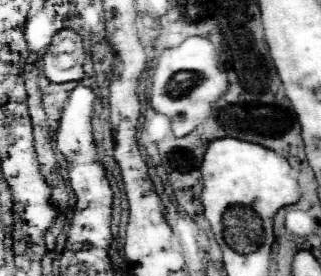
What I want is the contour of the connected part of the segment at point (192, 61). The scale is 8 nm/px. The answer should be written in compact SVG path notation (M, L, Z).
M189 37L179 47L167 49L161 53L153 73L153 87L149 103L157 113L163 113L171 119L173 135L185 137L199 123L209 119L213 103L227 89L227 73L221 67L219 55L213 43L205 37Z

